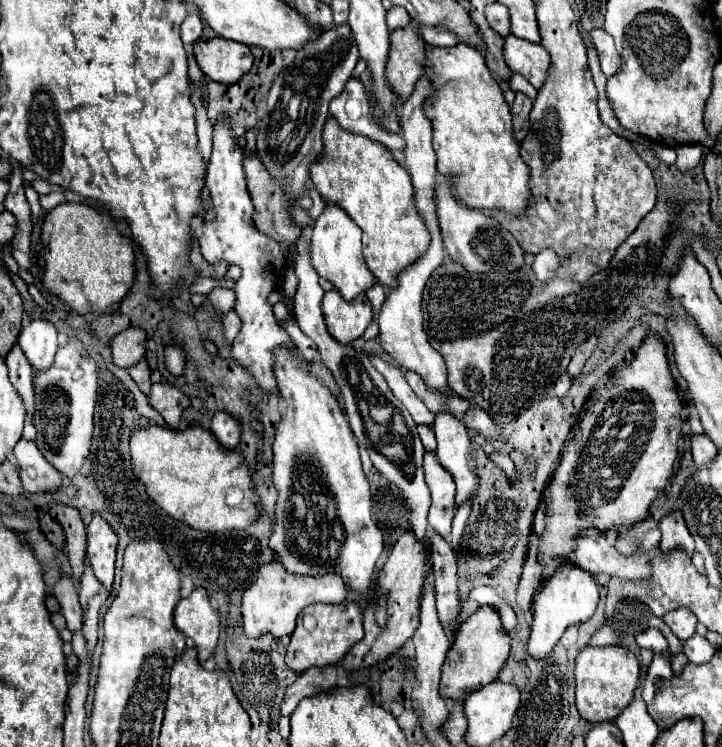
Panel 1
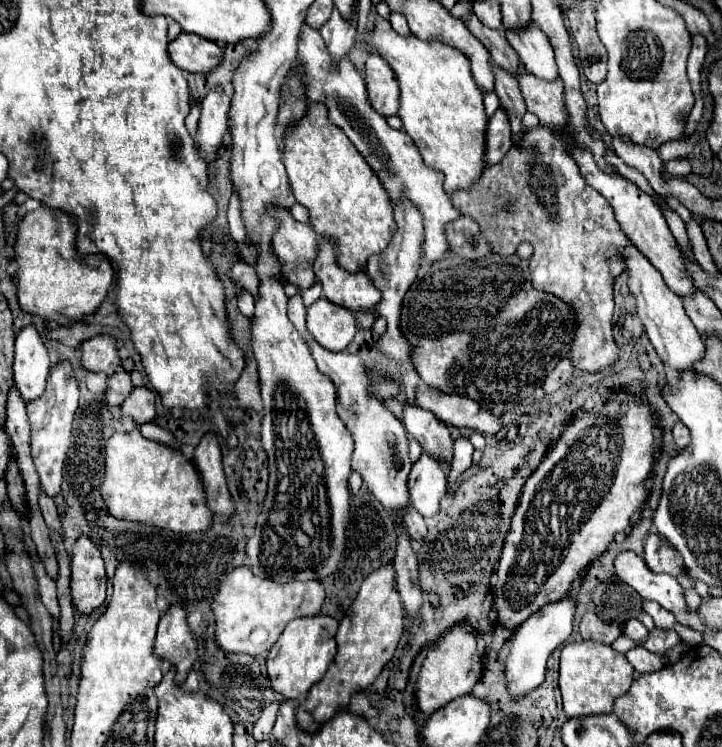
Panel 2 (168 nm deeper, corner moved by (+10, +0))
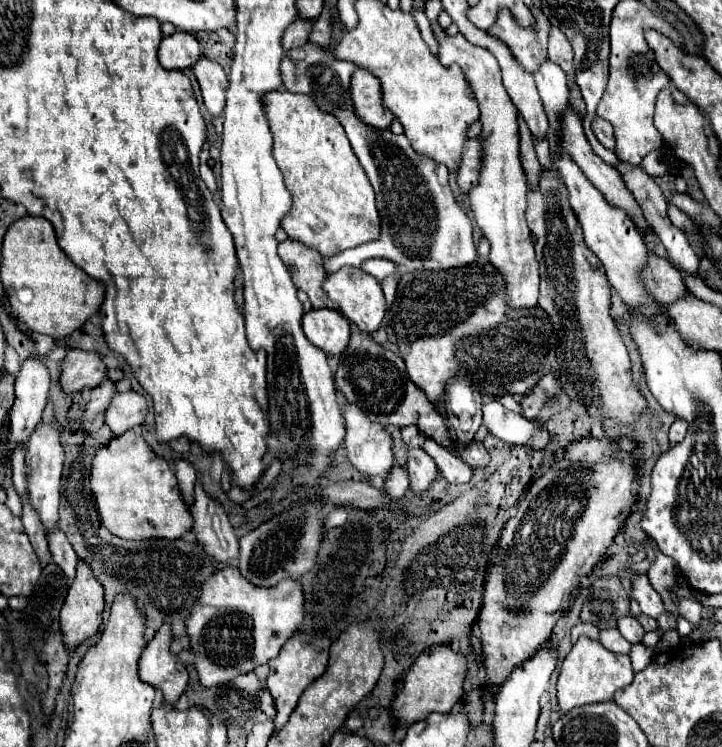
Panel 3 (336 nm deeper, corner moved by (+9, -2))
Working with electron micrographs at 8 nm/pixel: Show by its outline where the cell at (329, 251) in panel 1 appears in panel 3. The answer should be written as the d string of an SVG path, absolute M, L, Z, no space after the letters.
M342 267L339 271L331 273L325 283L323 283L323 291L327 293L327 297L335 303L341 305L341 311L343 315L353 321L359 331L365 331L365 333L373 333L381 327L383 323L383 317L385 317L385 311L387 311L387 305L385 305L385 297L383 297L383 291L381 291L381 285L375 277L367 275L363 271L354 271L351 267Z

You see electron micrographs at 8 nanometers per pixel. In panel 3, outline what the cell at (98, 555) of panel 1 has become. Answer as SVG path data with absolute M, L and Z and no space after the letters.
M83 563L77 565L77 577L73 579L69 593L65 597L59 625L65 647L77 647L91 639L99 625L103 613L103 585L95 581L91 569Z

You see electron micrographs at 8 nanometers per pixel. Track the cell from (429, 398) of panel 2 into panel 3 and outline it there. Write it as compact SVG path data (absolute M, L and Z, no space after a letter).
M497 401L483 405L483 425L487 425L491 435L499 437L501 441L535 451L541 451L551 443L551 435L545 427L541 427L537 421L525 419L521 413L505 409Z

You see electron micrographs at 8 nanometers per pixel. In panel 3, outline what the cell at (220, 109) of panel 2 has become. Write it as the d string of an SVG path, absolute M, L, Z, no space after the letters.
M201 55L199 61L191 67L191 71L199 81L205 107L213 115L221 115L223 107L225 107L225 89L227 89L227 75L225 75L223 67L219 63L207 59L205 55Z

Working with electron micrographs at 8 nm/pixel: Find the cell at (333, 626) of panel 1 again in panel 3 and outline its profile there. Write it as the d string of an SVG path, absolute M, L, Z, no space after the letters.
M297 633L297 635L293 635L293 637L283 645L281 653L279 653L275 659L269 661L271 671L269 671L269 677L267 677L267 687L269 687L269 691L271 691L271 695L273 695L273 699L275 699L275 709L277 709L277 715L275 715L275 719L273 719L273 731L279 731L279 729L287 723L287 719L289 719L289 715L293 713L293 709L297 707L297 701L299 701L301 693L305 691L305 687L311 685L311 681L315 681L315 677L323 675L323 671L325 671L325 667L327 667L329 645L331 645L329 637L317 637L315 641L317 641L319 645L313 645L311 639L313 639L313 637L307 635L307 633Z

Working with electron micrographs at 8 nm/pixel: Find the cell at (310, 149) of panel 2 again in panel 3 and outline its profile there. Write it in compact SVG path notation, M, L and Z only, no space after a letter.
M287 91L263 95L263 109L273 135L273 159L293 197L289 213L281 219L281 227L289 237L317 249L325 257L379 237L381 221L375 207L375 193L341 123L331 113L321 111L311 97Z

